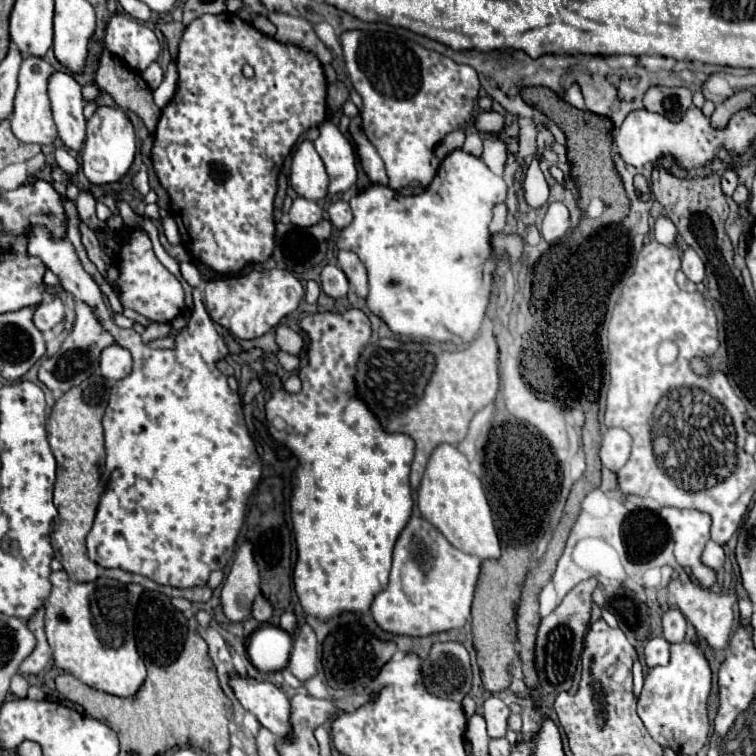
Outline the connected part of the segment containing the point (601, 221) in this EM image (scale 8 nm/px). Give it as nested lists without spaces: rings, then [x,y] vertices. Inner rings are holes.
[[[524,87],[520,91],[522,99],[538,109],[540,113],[544,113],[548,119],[552,119],[566,135],[566,151],[568,151],[568,161],[570,161],[570,175],[578,187],[578,207],[582,211],[582,219],[580,225],[576,227],[576,231],[594,231],[596,227],[608,225],[608,223],[618,223],[628,215],[630,209],[630,201],[626,197],[624,185],[620,181],[620,175],[614,169],[614,161],[612,161],[612,123],[606,117],[600,115],[592,115],[590,111],[580,111],[576,107],[572,107],[570,103],[558,99],[556,93],[552,93],[546,87]],[[590,199],[602,199],[606,209],[598,219],[590,219],[586,217],[586,207],[590,203]]]

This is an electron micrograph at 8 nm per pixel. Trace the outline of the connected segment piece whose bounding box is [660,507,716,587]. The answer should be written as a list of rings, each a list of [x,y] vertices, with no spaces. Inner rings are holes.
[[[666,507],[660,511],[660,517],[668,523],[672,539],[676,543],[674,555],[682,567],[690,567],[692,577],[702,587],[712,587],[716,573],[700,563],[700,551],[710,539],[710,517],[700,511],[690,509],[672,509]]]

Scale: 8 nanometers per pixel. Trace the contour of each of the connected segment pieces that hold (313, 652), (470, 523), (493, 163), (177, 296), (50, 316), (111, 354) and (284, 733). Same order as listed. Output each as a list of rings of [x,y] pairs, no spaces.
[[[304,623],[298,631],[298,637],[294,639],[294,647],[292,647],[290,661],[288,661],[290,673],[294,677],[298,677],[300,681],[306,681],[317,674],[318,647],[317,637],[314,635],[312,627],[308,623]]]
[[[444,443],[434,449],[418,489],[418,509],[426,521],[430,521],[454,547],[464,553],[480,559],[500,557],[500,541],[482,483],[470,471],[466,455],[462,455],[454,445]]]
[[[498,137],[484,139],[484,151],[480,159],[486,163],[490,171],[494,171],[496,175],[502,175],[506,165],[506,143]]]
[[[136,229],[128,235],[128,243],[124,243],[118,255],[118,271],[120,271],[118,285],[122,289],[120,301],[124,307],[130,307],[156,323],[170,323],[174,317],[182,313],[184,289],[180,281],[156,259],[152,243],[142,229]]]
[[[54,297],[46,303],[42,303],[34,313],[34,325],[40,331],[48,331],[54,325],[58,325],[64,319],[64,303],[60,297]]]
[[[110,345],[108,349],[104,349],[100,357],[100,369],[102,369],[102,375],[112,381],[124,379],[132,371],[130,351],[120,345]]]
[[[234,677],[230,685],[242,707],[254,713],[262,727],[270,729],[280,739],[292,735],[290,699],[276,685],[252,677]]]

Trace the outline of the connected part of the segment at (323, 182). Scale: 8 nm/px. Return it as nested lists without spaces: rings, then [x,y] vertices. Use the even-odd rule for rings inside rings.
[[[302,141],[294,153],[292,169],[290,169],[290,185],[300,197],[312,201],[326,197],[328,175],[312,141]]]

